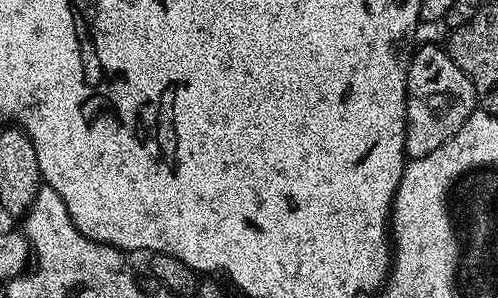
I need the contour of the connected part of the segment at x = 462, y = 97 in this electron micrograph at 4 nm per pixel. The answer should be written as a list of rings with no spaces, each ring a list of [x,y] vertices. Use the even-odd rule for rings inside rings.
[[[427,43],[414,48],[407,74],[407,136],[405,155],[408,160],[425,157],[439,149],[465,125],[467,118],[477,109],[473,81],[449,57],[442,46]]]

